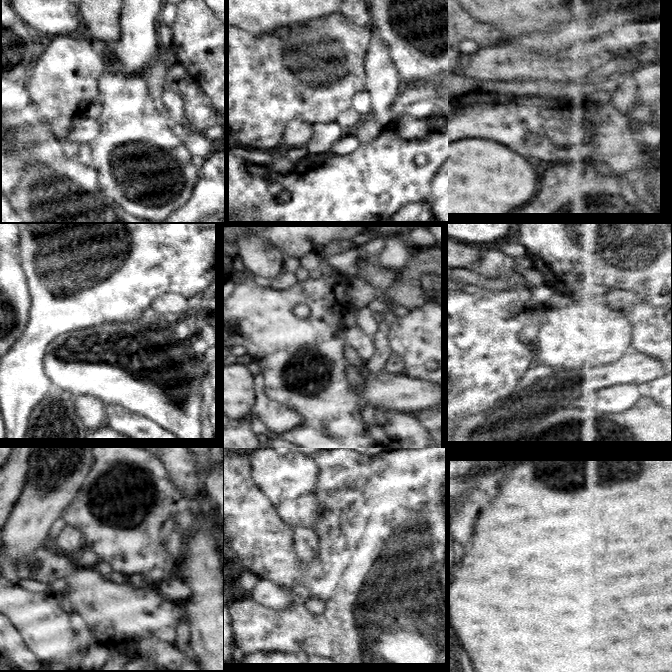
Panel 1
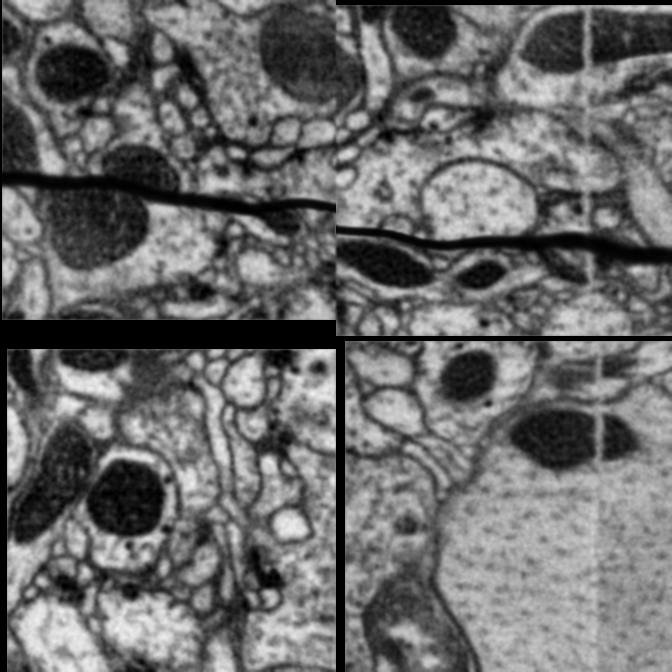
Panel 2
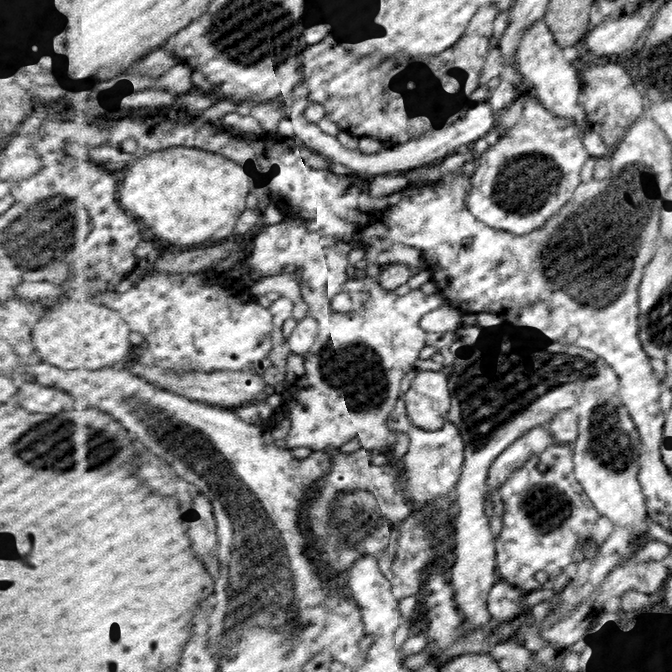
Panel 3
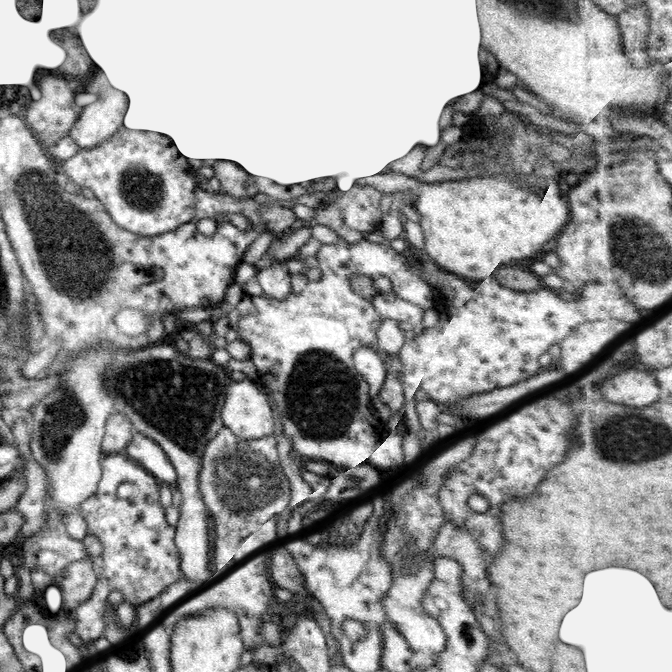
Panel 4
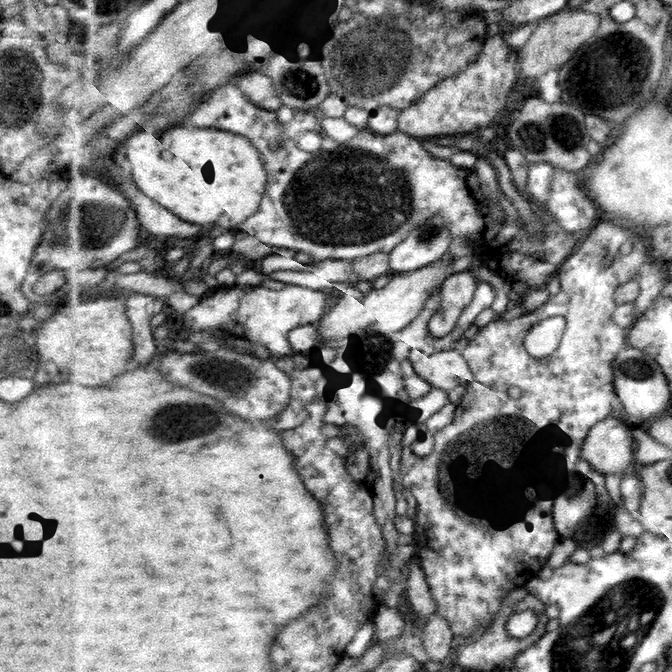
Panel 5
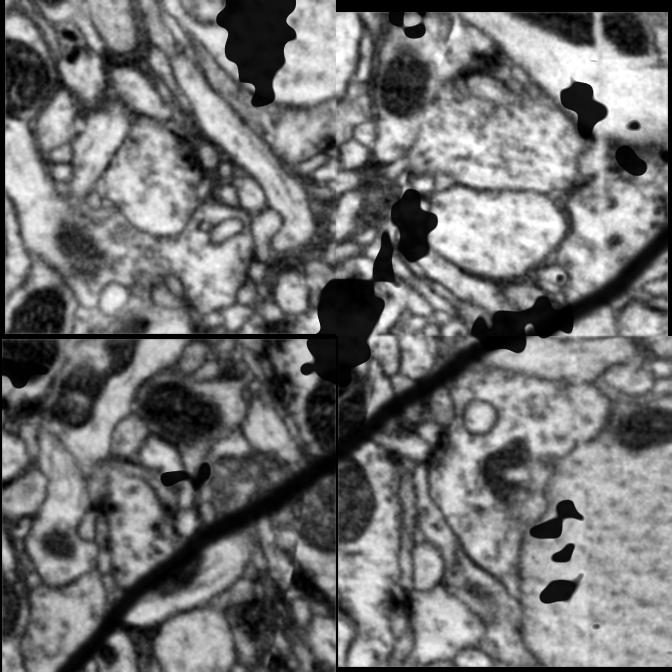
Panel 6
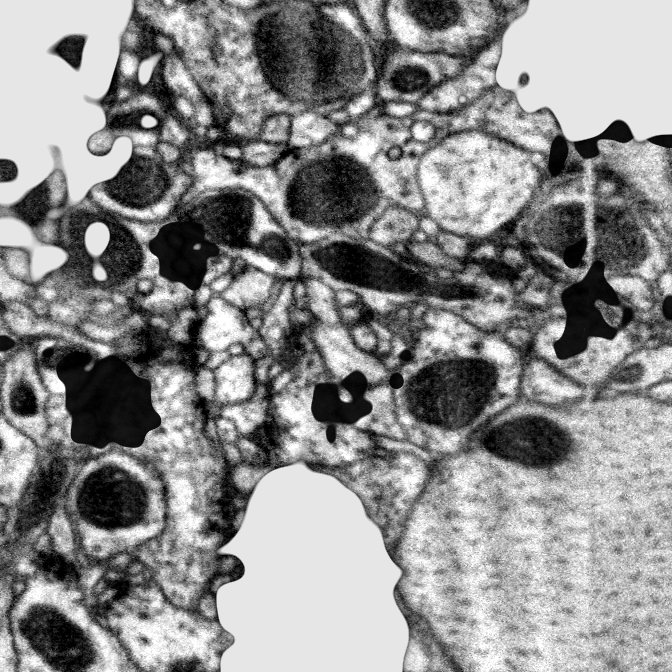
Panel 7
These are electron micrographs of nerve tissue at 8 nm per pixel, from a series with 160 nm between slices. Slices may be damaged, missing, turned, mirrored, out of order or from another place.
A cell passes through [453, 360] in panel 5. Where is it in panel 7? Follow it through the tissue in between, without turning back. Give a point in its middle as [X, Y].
[235, 378]

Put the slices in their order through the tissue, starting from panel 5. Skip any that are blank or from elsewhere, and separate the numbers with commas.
5, 7, 2, 1, 3, 4, 6

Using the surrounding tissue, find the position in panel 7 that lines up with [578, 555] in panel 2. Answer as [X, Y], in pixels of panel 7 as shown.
[569, 560]

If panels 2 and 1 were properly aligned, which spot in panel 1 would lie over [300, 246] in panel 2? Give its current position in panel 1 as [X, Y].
[290, 276]

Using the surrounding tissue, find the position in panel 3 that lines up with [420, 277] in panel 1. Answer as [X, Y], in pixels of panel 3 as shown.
[241, 266]

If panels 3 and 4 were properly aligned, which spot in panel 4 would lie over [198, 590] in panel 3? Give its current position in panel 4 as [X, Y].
[469, 576]

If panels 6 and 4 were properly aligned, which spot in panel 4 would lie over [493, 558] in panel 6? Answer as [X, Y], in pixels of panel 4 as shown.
[493, 563]

